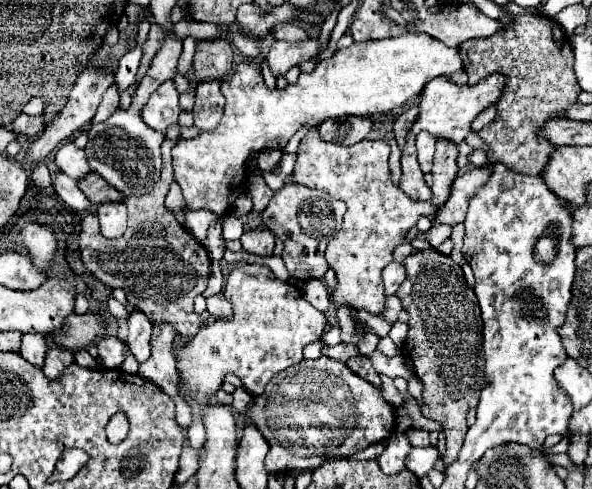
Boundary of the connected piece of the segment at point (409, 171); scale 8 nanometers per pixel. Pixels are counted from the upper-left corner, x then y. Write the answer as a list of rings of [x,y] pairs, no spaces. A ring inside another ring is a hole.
[[[409,132],[405,138],[405,148],[401,152],[401,190],[415,200],[429,200],[431,188],[423,180],[423,172],[417,162],[415,136]]]

